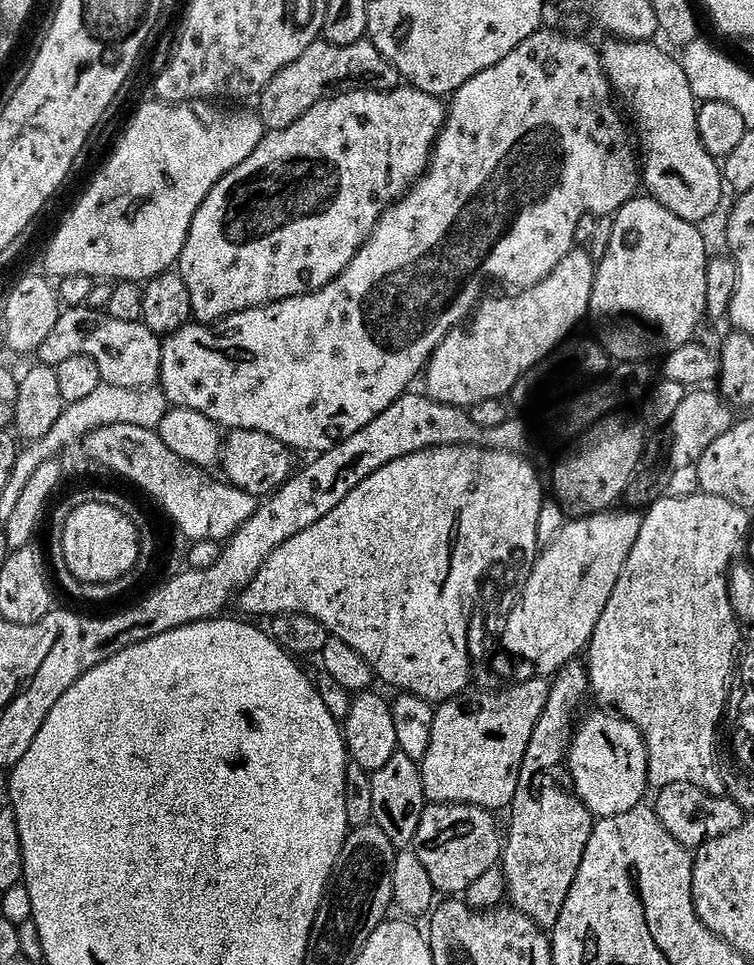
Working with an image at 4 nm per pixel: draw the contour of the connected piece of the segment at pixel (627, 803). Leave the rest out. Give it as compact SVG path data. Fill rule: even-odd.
M599 711L579 721L566 753L566 769L572 775L576 799L587 806L593 817L603 818L641 807L640 799L650 785L648 751L640 731L619 715Z

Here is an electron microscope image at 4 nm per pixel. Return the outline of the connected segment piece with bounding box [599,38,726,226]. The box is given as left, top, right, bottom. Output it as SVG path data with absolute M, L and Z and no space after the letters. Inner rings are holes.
M617 38L609 39L608 42L605 48L599 49L600 64L604 68L604 76L608 79L608 87L612 89L615 99L623 107L624 104L628 107L627 115L638 141L638 156L642 161L643 191L670 214L691 224L703 225L703 220L710 219L719 210L720 199L723 198L724 192L726 193L726 185L717 157L708 153L698 138L698 101L690 90L690 82L686 82L683 63L677 57L675 60L671 51L663 47L655 48L656 44L652 42L627 43Z

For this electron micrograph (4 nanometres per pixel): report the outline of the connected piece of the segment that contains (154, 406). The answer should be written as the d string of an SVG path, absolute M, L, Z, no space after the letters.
M101 383L90 398L86 398L77 404L69 404L64 409L64 413L56 420L53 432L46 434L46 438L29 443L28 448L19 453L16 457L16 465L12 468L12 477L8 479L8 484L2 489L5 505L11 506L22 492L22 488L29 481L30 476L47 460L53 459L56 453L56 440L60 444L72 444L83 441L84 437L98 430L100 427L110 427L115 424L122 426L138 426L149 429L159 429L162 418L170 411L170 405L164 393L159 387L153 386L147 390L139 388L119 388Z

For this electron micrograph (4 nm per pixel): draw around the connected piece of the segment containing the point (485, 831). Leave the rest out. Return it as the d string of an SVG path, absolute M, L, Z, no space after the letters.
M470 804L425 807L410 848L425 867L437 893L464 894L472 883L497 867L502 856L502 836L496 833L496 820L492 816L495 815L491 811Z

